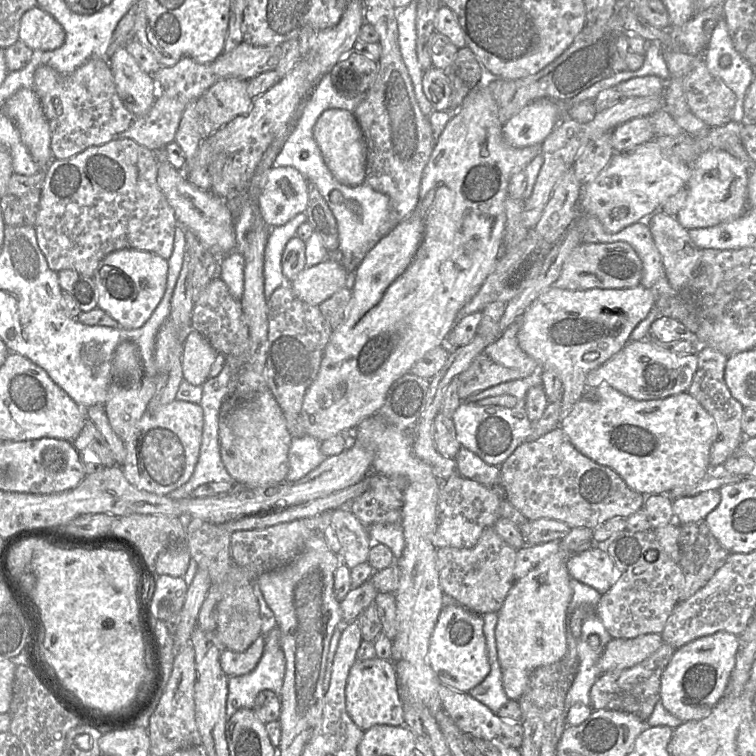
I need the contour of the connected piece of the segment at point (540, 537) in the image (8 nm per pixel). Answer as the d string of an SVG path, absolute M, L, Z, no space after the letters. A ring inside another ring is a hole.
M553 519L527 521L518 528L523 537L524 545L561 541L571 530L564 522Z

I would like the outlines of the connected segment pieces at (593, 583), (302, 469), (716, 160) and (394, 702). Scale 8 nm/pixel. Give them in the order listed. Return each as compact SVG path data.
M595 545L579 553L573 553L567 560L567 568L574 578L596 589L601 595L615 582L616 568L604 545Z
M309 435L292 438L288 453L289 470L286 482L296 482L317 468L327 457L321 452L321 442Z
M713 149L702 153L690 167L686 185L686 201L675 218L685 229L710 227L734 220L746 208L750 170L740 160L725 150Z
M377 657L368 660L357 659L349 671L345 701L349 716L363 731L376 724L405 725L403 705L398 693L398 679L391 660Z

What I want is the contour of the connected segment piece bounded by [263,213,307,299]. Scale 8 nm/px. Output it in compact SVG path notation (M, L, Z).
M299 213L282 226L272 227L264 252L264 295L268 299L284 284L289 284L282 273L282 255L287 242L296 236L297 228L307 222L305 213Z

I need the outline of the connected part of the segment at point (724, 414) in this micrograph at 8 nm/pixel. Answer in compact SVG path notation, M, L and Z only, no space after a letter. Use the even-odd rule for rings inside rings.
M700 346L696 354L698 357L697 370L687 391L715 420L717 436L710 451L710 466L716 467L723 465L744 440L741 421L745 408L731 395L724 379L728 356L709 346Z

